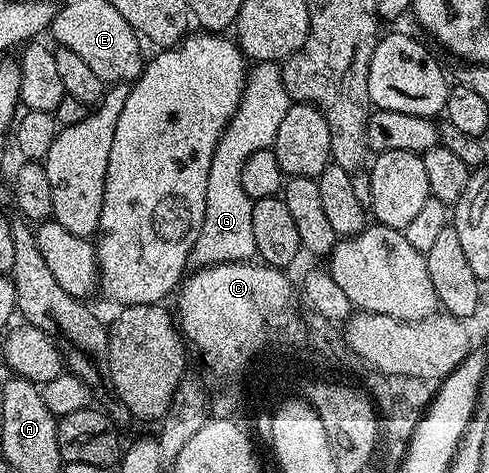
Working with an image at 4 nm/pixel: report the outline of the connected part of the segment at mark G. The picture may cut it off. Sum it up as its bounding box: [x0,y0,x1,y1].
[189,63,291,269]

